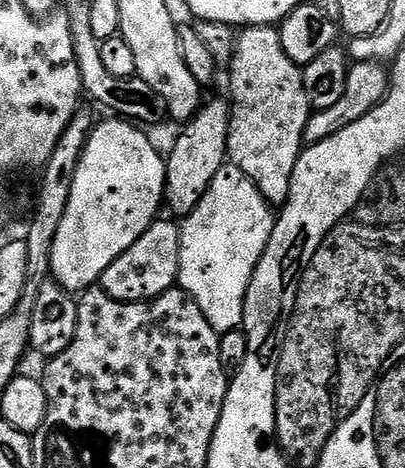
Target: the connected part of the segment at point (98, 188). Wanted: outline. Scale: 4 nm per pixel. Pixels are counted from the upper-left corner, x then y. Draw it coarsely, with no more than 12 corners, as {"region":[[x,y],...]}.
{"region":[[101,119],[53,242],[73,294],[146,234],[168,166],[143,127]]}

